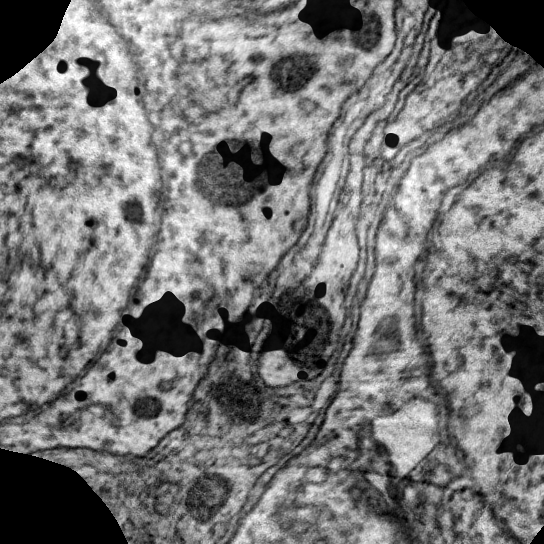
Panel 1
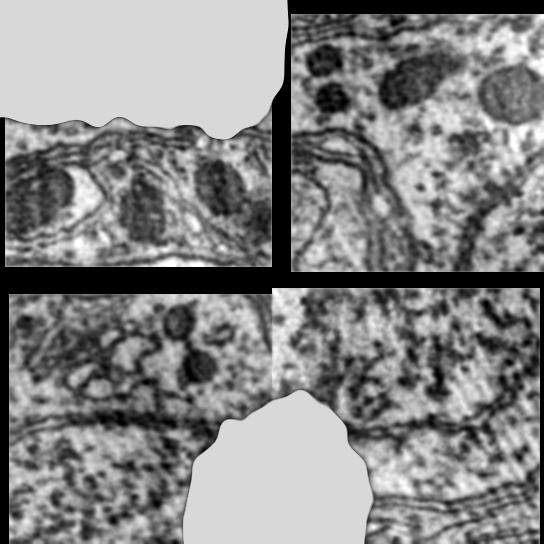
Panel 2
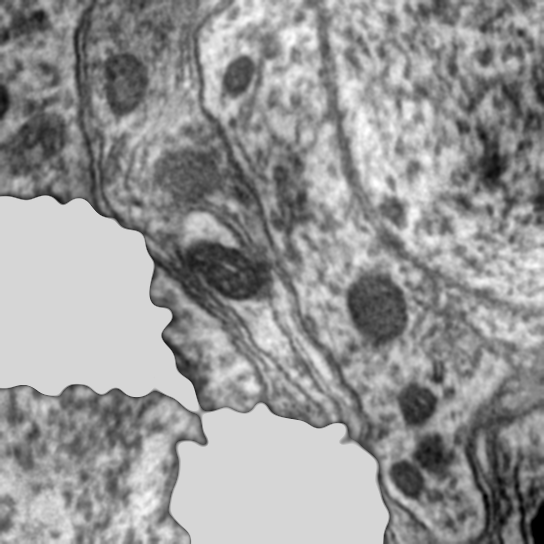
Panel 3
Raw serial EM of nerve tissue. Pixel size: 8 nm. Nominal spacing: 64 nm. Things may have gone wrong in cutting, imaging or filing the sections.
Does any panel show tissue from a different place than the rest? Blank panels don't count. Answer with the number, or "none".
none

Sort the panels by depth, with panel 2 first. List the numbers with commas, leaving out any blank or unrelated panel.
2, 3, 1

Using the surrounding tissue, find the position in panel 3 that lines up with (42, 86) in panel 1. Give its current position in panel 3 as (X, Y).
(538, 237)

